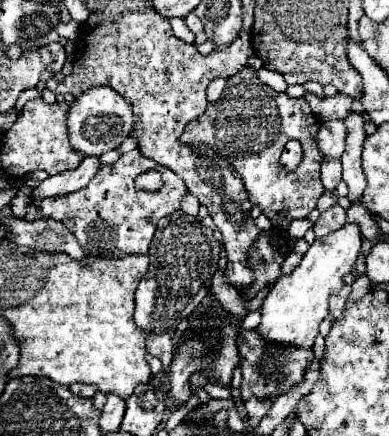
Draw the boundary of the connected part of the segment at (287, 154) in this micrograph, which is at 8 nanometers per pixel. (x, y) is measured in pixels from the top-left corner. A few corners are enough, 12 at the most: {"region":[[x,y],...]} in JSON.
{"region":[[288,141],[282,167],[292,171],[302,159],[300,143]]}

